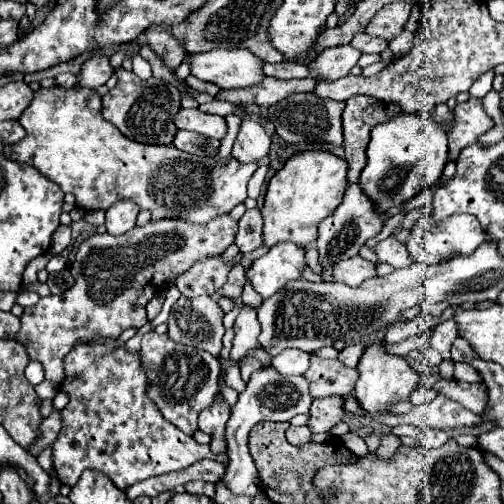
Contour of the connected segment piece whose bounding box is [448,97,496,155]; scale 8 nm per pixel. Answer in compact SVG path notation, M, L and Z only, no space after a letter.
M470 97L468 101L460 103L454 109L454 115L456 123L452 125L452 131L448 131L450 155L458 155L466 145L472 145L482 133L496 125L492 117L484 111L482 99L476 97Z

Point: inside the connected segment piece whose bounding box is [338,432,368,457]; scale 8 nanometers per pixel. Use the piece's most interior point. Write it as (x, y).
(351, 441)

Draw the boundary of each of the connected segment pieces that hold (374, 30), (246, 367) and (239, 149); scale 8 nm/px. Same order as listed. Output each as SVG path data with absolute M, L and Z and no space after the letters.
M394 1L390 5L384 5L372 17L366 31L370 35L376 35L376 37L390 41L392 37L396 37L404 29L404 23L410 17L410 9L412 9L412 3L406 3L406 1Z
M260 347L252 349L242 361L240 361L240 371L242 371L242 379L248 381L252 371L258 371L260 367L264 367L264 363L268 363L268 355L262 353Z
M242 121L240 133L232 147L232 157L240 163L256 163L268 155L268 149L270 137L264 127L260 127L260 123Z

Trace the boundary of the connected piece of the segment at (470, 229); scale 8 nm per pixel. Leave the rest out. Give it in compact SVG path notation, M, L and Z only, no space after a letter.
M426 213L426 215L418 217L416 225L410 229L410 237L406 239L406 247L408 247L410 255L414 257L414 261L436 265L444 257L450 257L450 255L470 255L480 243L484 243L484 239L486 239L486 233L482 231L478 219L472 215L458 215L456 213L456 215L446 217L444 221L436 223L432 213Z

